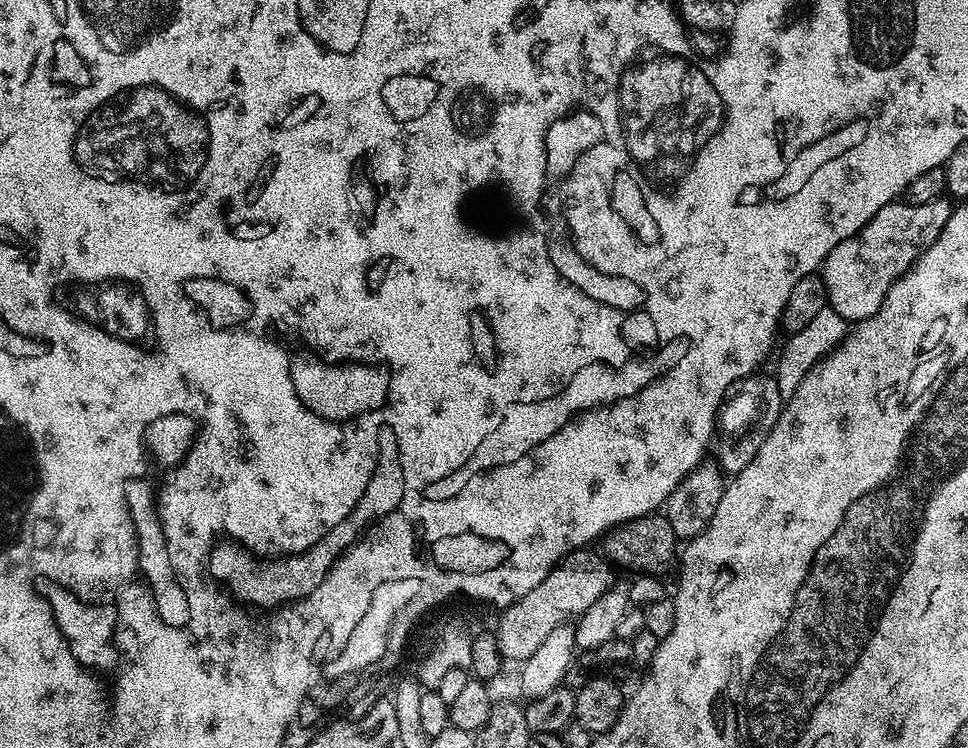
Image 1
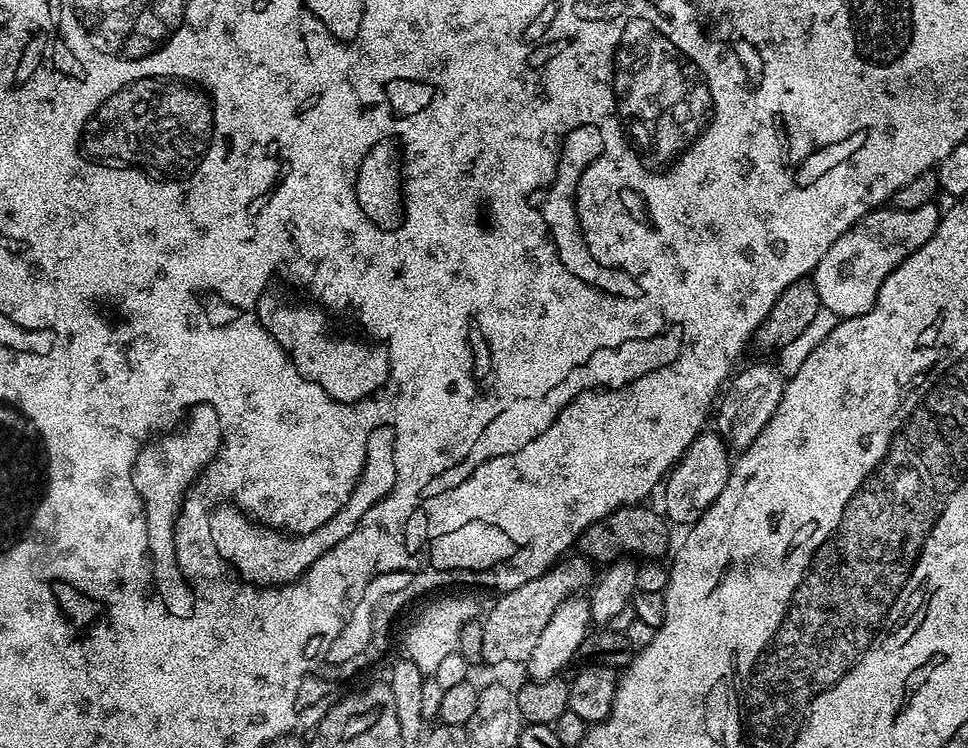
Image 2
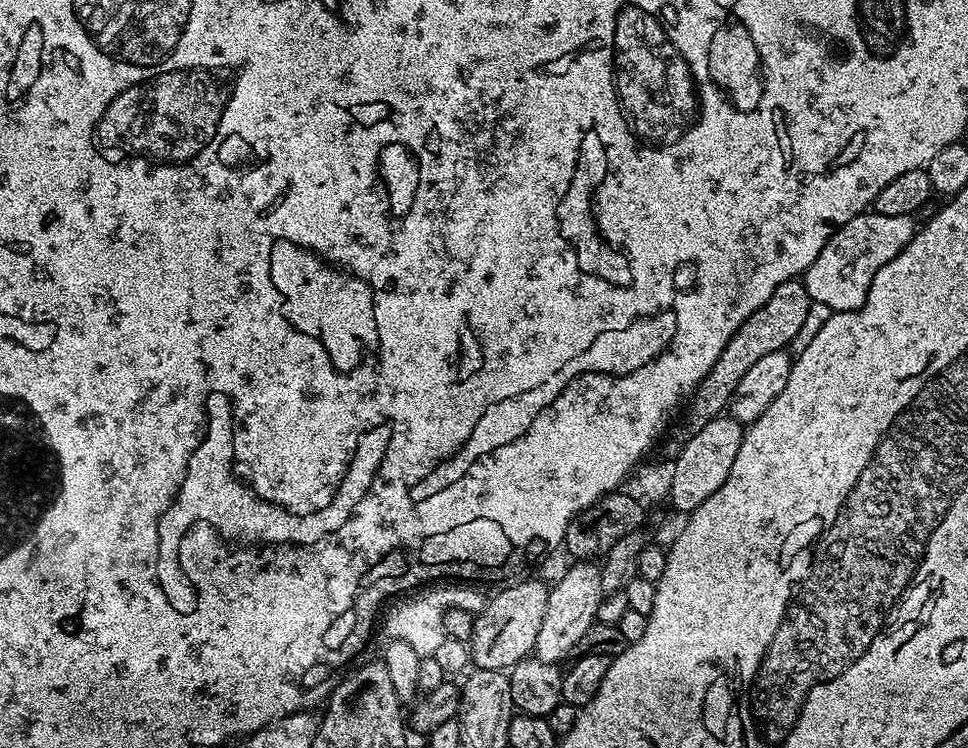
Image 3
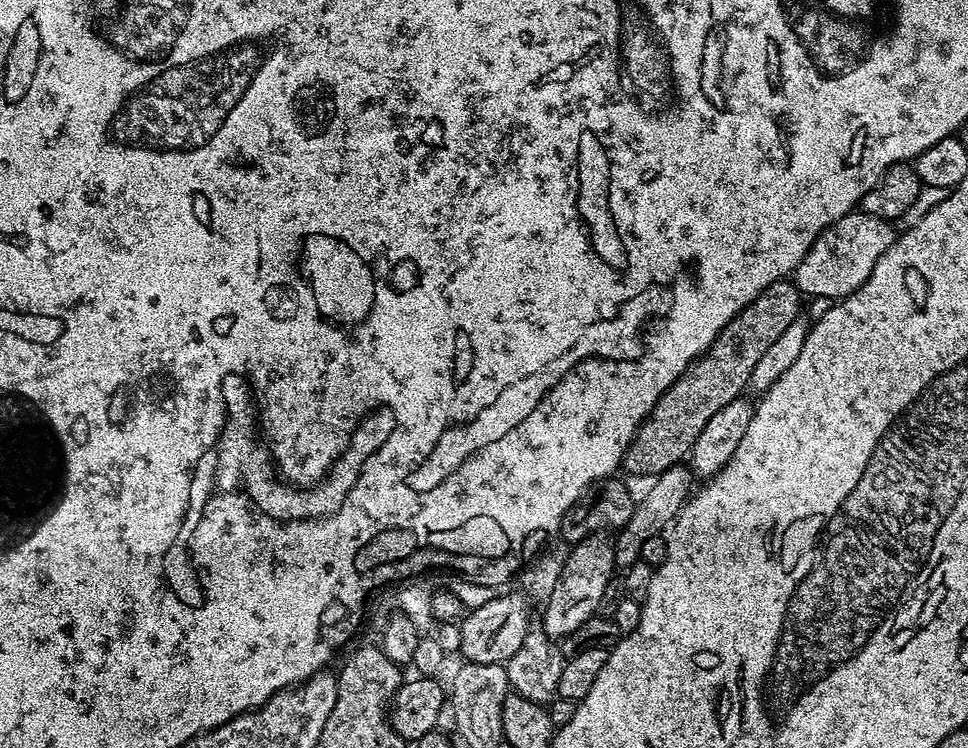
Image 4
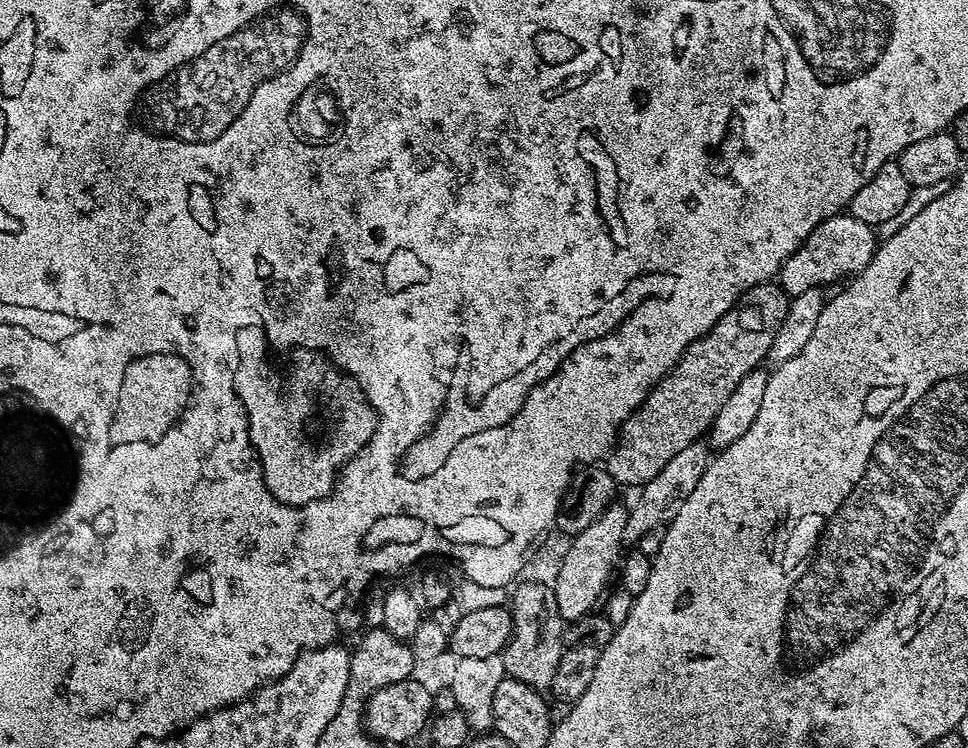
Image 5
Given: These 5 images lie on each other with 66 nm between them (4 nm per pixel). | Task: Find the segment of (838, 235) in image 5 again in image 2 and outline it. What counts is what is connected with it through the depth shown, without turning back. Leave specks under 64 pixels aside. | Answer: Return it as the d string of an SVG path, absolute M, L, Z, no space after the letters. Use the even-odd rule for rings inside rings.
M935 203L918 206L918 210L881 206L874 212L867 212L857 224L850 226L850 230L846 230L846 234L842 234L836 239L834 246L830 246L830 250L826 250L826 254L818 262L816 269L812 271L810 278L818 290L821 308L830 310L838 318L845 320L870 311L878 298L878 290L882 286L882 282L886 282L888 275L906 257L917 252L922 245L928 242L934 234L934 230L938 230L942 212L936 207Z

